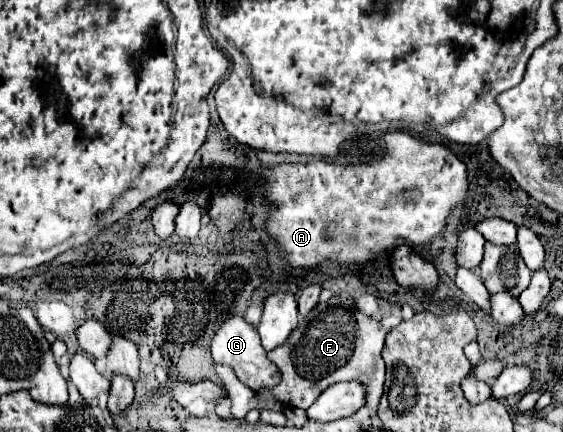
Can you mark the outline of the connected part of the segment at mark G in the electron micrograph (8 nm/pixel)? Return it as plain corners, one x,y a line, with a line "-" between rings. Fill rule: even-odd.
233,316
229,320
223,322
223,326
217,330
213,342
211,342
211,356
217,364
223,364
223,366
229,366
235,376
249,388
253,388
255,392
263,390
263,388
273,388
281,382
281,372
279,368
267,358
267,352
265,348
261,346
259,342
259,334
257,330
247,324
243,318
239,316

